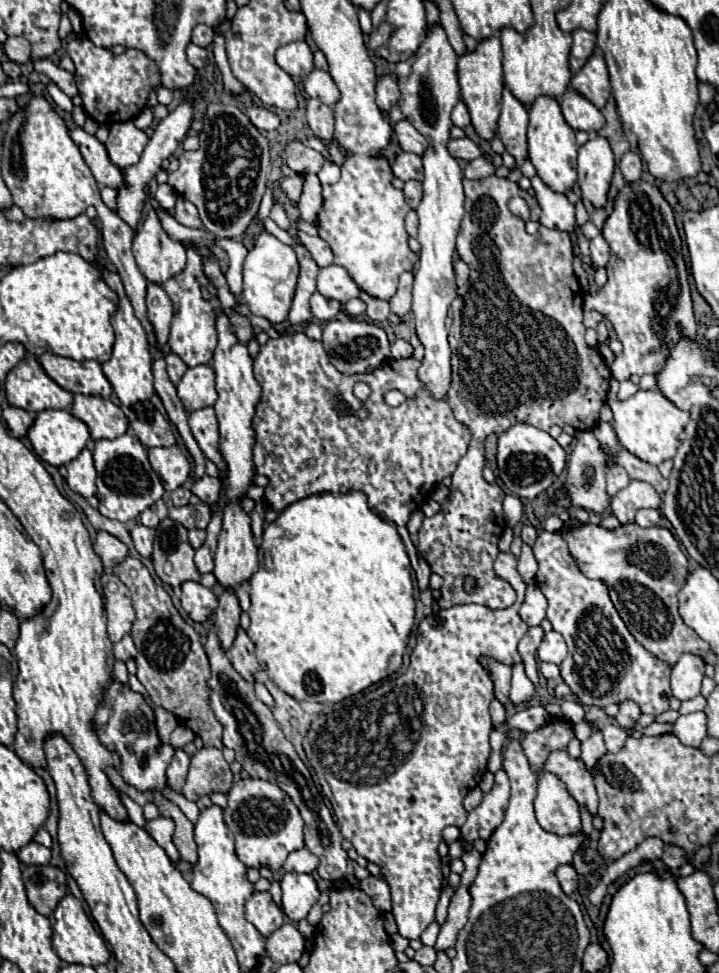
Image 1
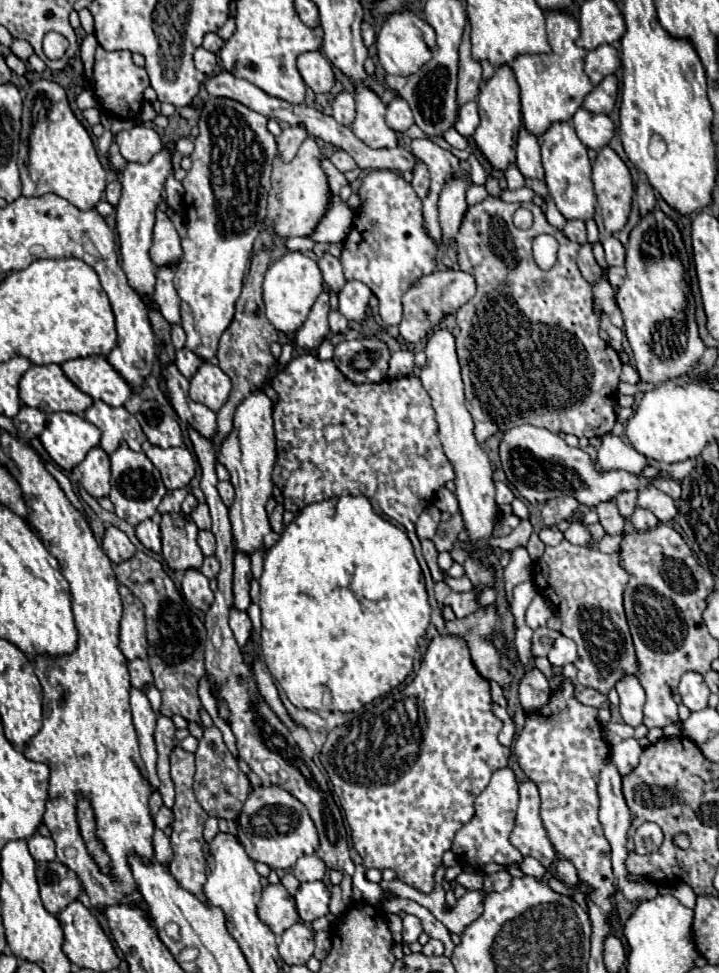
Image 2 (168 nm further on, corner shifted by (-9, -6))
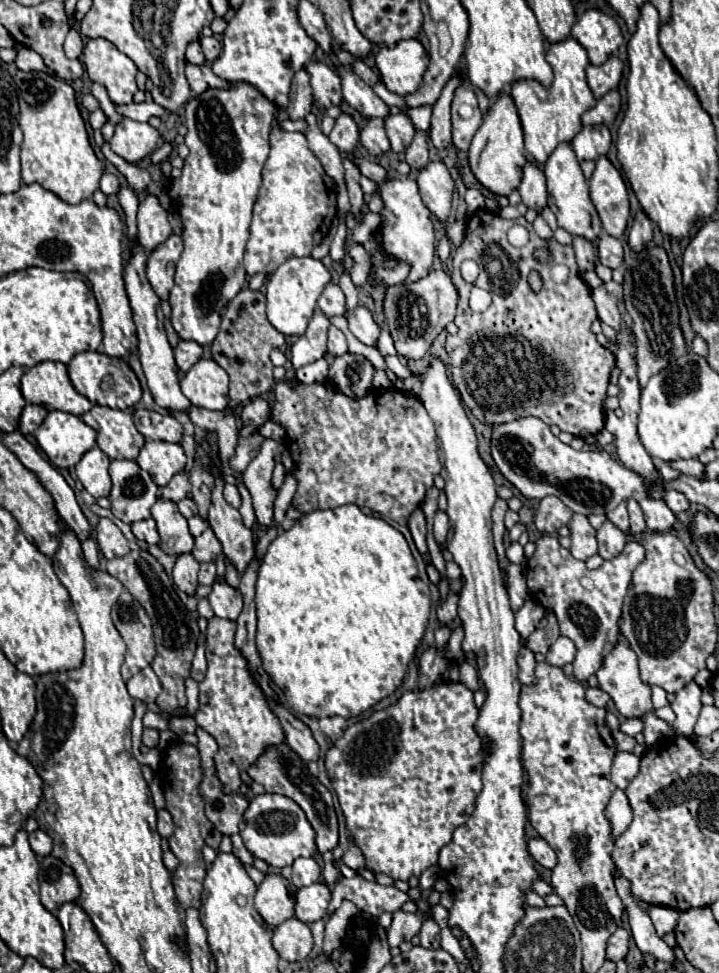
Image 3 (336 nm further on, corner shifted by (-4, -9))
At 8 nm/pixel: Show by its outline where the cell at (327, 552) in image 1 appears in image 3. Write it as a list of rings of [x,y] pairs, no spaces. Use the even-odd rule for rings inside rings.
[[[344,504],[332,510],[314,510],[304,514],[290,530],[280,534],[270,546],[268,552],[260,564],[258,570],[258,582],[256,582],[256,614],[258,614],[258,634],[256,634],[256,646],[262,658],[262,668],[268,672],[272,682],[284,692],[288,706],[306,716],[344,716],[352,718],[362,714],[364,710],[372,708],[378,700],[390,696],[404,678],[406,666],[410,658],[416,652],[418,642],[424,636],[428,616],[430,616],[430,590],[428,586],[418,578],[416,562],[412,558],[412,552],[408,548],[406,538],[392,528],[382,518],[366,516],[356,504]]]

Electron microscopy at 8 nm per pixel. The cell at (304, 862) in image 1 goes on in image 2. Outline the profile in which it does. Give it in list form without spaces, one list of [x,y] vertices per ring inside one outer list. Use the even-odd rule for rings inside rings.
[[[305,855],[295,863],[293,875],[301,883],[303,881],[319,881],[325,877],[325,863],[317,855]]]

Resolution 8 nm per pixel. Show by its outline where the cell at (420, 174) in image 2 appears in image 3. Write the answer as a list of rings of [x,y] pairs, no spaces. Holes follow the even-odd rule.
[[[418,132],[412,144],[404,152],[404,160],[412,170],[422,170],[428,164],[428,148],[426,148],[426,132]]]

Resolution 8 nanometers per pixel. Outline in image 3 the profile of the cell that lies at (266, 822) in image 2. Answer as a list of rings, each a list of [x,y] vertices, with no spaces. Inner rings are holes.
[[[260,794],[252,798],[244,812],[244,828],[240,830],[240,836],[254,858],[260,858],[274,868],[292,866],[296,858],[312,856],[316,852],[314,828],[306,820],[304,810],[292,798],[282,794]]]

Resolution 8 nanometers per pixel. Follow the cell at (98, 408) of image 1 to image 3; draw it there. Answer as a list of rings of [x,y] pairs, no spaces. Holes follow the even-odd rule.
[[[94,406],[82,420],[98,432],[98,446],[110,460],[134,460],[144,446],[144,436],[136,430],[128,412],[112,410],[108,406]]]

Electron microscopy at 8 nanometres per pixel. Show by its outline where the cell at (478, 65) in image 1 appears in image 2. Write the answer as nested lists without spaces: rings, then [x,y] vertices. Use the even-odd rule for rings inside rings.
[[[503,65],[495,71],[495,75],[481,85],[479,91],[479,115],[481,125],[475,131],[475,143],[485,159],[499,171],[507,171],[511,163],[515,163],[515,141],[521,127],[521,103],[519,103],[519,85],[509,65]]]

